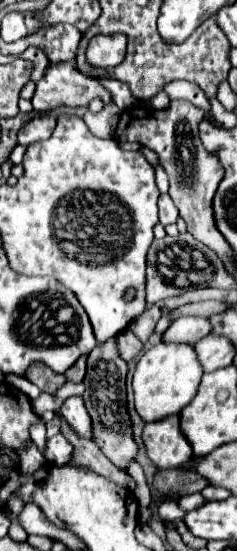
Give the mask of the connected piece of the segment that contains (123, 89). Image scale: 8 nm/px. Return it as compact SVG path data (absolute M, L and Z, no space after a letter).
M97 78L101 82L103 88L109 88L109 94L113 96L113 102L121 108L127 110L133 104L137 104L137 100L133 100L133 94L129 92L129 84L121 84L121 80L111 80L111 78Z

